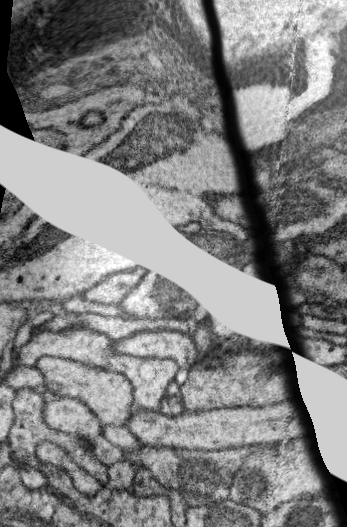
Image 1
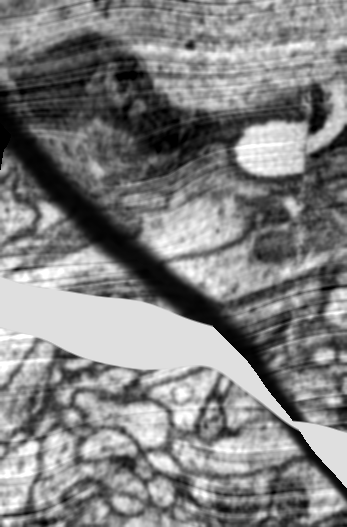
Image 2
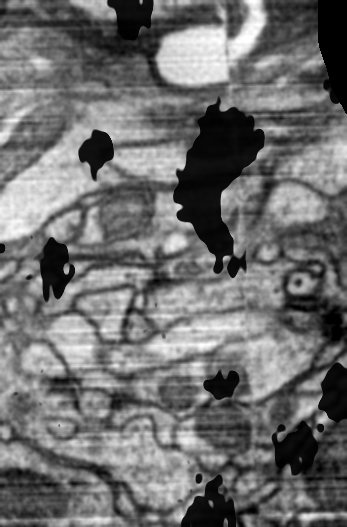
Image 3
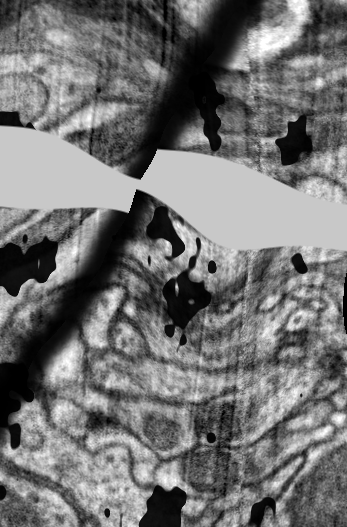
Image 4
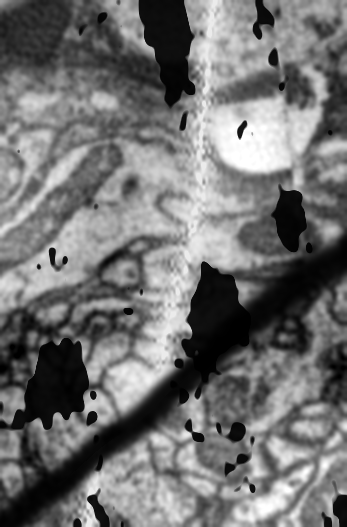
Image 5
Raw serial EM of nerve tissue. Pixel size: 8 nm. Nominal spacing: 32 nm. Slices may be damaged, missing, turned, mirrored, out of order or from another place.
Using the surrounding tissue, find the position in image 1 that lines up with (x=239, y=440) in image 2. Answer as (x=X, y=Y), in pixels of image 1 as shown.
(x=201, y=421)

